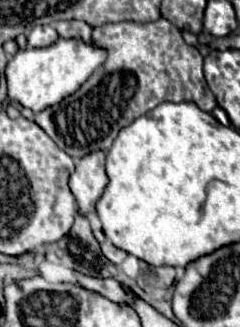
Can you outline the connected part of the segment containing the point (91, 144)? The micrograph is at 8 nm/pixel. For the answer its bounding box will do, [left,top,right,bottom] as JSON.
[35,18,217,160]

